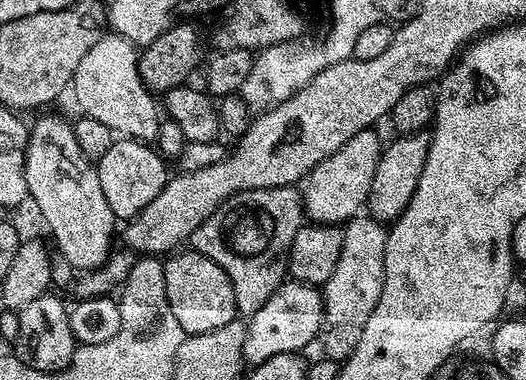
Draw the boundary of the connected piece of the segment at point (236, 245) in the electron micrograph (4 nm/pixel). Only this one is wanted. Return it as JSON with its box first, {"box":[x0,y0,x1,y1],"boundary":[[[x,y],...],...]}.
{"box":[194,186,304,315],"boundary":[[[272,186],[270,190],[245,190],[242,194],[228,198],[195,230],[194,249],[213,259],[227,273],[235,288],[235,308],[240,315],[256,314],[265,304],[265,300],[273,296],[275,289],[283,285],[289,270],[289,258],[285,251],[300,233],[299,217],[304,217],[304,214],[298,189],[295,191],[291,186]]]}

